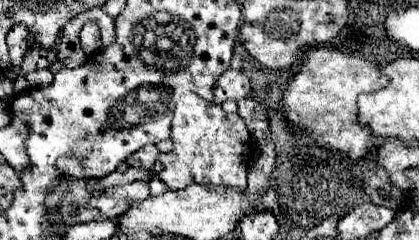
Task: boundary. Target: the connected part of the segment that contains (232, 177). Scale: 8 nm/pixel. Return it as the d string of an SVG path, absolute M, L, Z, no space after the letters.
M185 93L177 99L171 125L173 149L157 161L155 173L169 189L185 189L191 183L229 185L233 189L247 187L247 169L251 163L251 135L239 113L225 113L221 105L205 103L195 93Z

